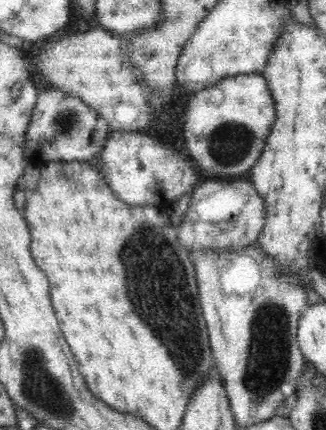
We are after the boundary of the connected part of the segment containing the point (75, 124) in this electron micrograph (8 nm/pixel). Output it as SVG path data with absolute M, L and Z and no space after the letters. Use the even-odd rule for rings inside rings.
M41 87L28 132L24 136L24 155L35 165L35 169L50 161L95 161L111 130L108 121L80 97L64 95L58 87Z

